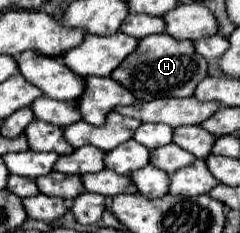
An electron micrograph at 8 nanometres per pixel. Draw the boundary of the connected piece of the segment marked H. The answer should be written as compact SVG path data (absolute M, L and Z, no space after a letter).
M151 34L139 40L137 48L125 58L111 74L121 82L137 100L153 98L185 98L191 96L195 86L207 76L207 60L193 50L193 42L175 40L169 34Z

